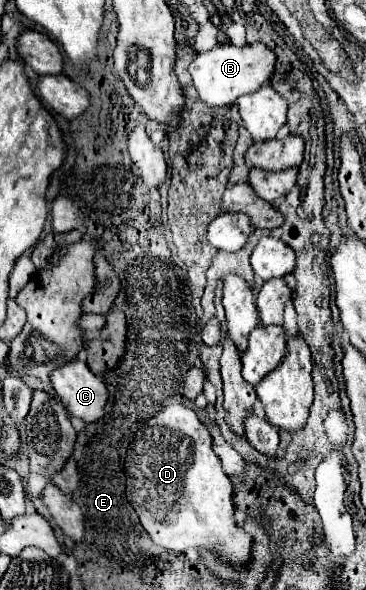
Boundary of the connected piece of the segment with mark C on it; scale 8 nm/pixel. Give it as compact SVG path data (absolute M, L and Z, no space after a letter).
M72 361L72 365L64 365L60 369L56 369L50 377L52 387L56 391L56 395L60 397L62 405L66 407L66 411L72 417L82 419L84 423L96 423L106 415L106 401L108 401L108 391L106 385L88 369L88 365L84 361Z

